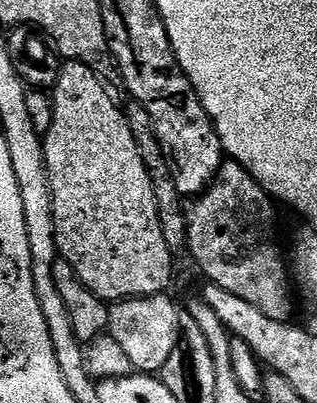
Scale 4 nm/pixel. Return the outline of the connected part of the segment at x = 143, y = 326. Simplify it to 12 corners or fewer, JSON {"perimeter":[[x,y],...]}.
{"perimeter":[[168,295],[109,306],[108,335],[155,374],[180,338]]}

